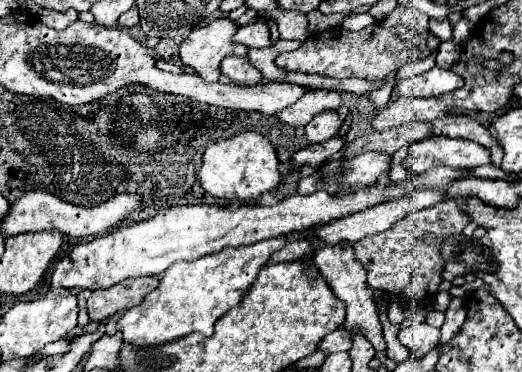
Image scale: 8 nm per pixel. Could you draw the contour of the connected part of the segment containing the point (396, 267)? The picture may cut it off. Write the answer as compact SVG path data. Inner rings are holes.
M448 200L432 208L404 216L404 220L396 222L392 228L388 228L388 232L380 232L376 236L358 240L354 244L354 250L358 260L368 272L368 286L384 288L388 294L402 290L404 296L408 298L407 304L412 305L414 311L424 308L422 305L426 305L426 300L423 299L425 296L436 294L438 284L442 282L442 268L444 268L444 260L440 258L438 250L424 244L426 230L436 228L436 236L448 236L454 232L462 232L468 222L470 218L464 216L464 210L456 202Z

